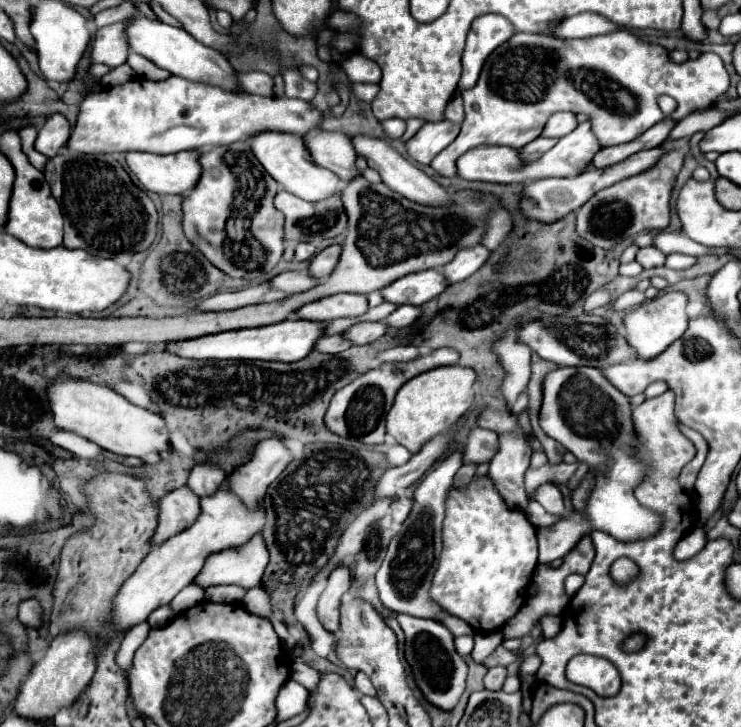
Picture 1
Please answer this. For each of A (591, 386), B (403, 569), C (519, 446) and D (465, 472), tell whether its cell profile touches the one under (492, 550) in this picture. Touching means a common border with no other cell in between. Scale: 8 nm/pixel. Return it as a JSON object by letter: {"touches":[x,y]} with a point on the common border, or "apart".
{"A":{"touches":[537,547]},"B":{"touches":[437,568]},"C":{"touches":[502,497]},"D":{"touches":[463,488]}}

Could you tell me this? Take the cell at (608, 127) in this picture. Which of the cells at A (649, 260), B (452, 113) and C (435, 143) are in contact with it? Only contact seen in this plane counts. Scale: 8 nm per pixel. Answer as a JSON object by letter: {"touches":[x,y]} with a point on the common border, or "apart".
{"A":"apart","B":{"touches":[463,106]},"C":{"touches":[447,146]}}

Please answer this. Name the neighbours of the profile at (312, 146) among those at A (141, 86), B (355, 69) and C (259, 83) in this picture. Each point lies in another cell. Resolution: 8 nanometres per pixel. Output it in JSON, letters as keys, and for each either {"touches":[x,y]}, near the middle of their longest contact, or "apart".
{"A":{"touches":[309,130]},"B":"apart","C":"apart"}

